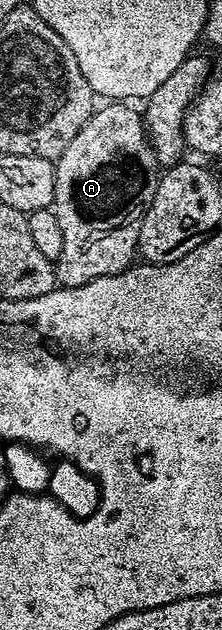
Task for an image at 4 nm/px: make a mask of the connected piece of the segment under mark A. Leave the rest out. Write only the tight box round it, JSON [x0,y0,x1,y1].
[52,102,160,288]

